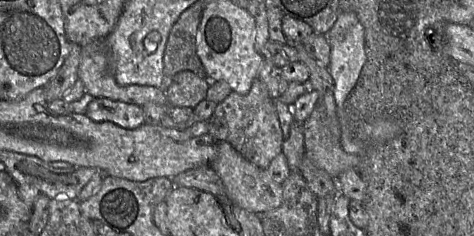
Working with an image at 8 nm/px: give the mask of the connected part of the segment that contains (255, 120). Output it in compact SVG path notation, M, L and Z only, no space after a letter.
M259 78L252 81L250 91L241 95L235 91L217 104L208 120L208 134L216 141L228 142L239 154L255 166L266 169L282 151L283 135L273 100Z

